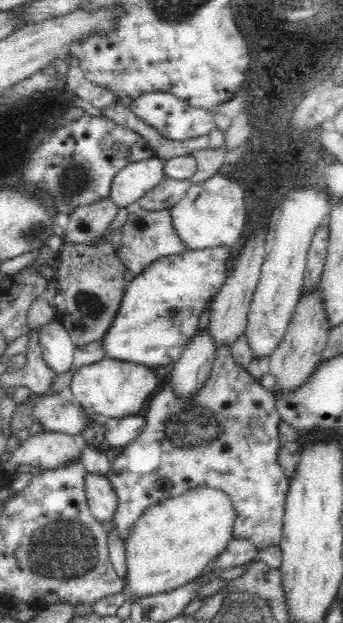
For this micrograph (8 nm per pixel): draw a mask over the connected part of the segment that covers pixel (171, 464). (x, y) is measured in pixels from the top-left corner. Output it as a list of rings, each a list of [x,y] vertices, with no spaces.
[[[230,345],[216,347],[215,359],[209,377],[197,393],[184,398],[174,393],[172,379],[163,382],[162,388],[148,399],[144,412],[145,427],[136,438],[128,442],[122,453],[110,464],[105,478],[111,483],[117,496],[118,506],[113,522],[118,526],[122,539],[129,535],[136,518],[148,506],[167,498],[174,498],[189,489],[207,487],[226,493],[234,507],[234,526],[231,535],[238,540],[247,540],[253,548],[265,549],[278,545],[281,539],[282,518],[284,518],[285,494],[289,478],[278,465],[280,442],[277,426],[281,420],[274,406],[273,392],[260,385],[248,369],[236,362]]]

